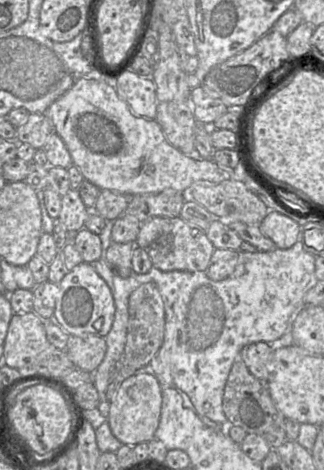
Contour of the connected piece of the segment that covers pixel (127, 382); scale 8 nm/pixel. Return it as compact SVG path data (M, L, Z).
M140 370L122 381L110 400L107 422L113 435L123 444L135 446L149 442L159 426L162 406L162 392L156 376L150 370Z

